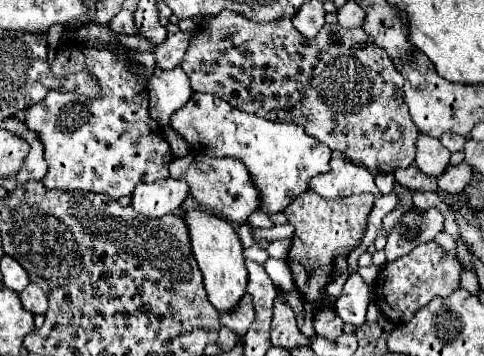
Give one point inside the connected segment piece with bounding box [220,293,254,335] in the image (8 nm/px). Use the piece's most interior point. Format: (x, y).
(240, 322)

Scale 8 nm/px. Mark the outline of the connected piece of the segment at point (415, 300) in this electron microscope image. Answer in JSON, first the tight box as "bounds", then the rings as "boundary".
{"bounds":[376,241,460,325],"boundary":[[[432,241],[422,243],[408,255],[396,261],[388,261],[380,269],[380,277],[376,281],[376,305],[390,323],[404,325],[434,297],[448,297],[450,293],[454,293],[458,289],[458,279],[460,263],[452,255],[442,253]]]}

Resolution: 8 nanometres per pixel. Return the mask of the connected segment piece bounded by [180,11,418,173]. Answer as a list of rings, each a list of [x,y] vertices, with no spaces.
[[[222,11],[218,17],[204,21],[200,31],[194,35],[186,57],[182,59],[180,67],[186,71],[190,85],[194,91],[204,91],[204,93],[214,93],[220,95],[222,99],[226,99],[232,107],[246,111],[246,113],[256,113],[264,119],[270,121],[290,121],[296,123],[300,127],[304,127],[304,131],[312,137],[316,137],[320,143],[326,143],[332,151],[340,151],[342,155],[346,155],[346,159],[368,167],[370,171],[380,171],[380,173],[392,173],[398,167],[408,167],[414,161],[416,149],[414,149],[414,141],[418,137],[418,127],[414,127],[410,115],[408,115],[408,107],[404,105],[402,99],[402,87],[404,87],[404,77],[400,75],[400,71],[394,67],[394,63],[390,61],[390,57],[386,55],[384,49],[376,47],[374,41],[362,31],[362,29],[344,29],[340,25],[324,25],[322,31],[314,37],[314,39],[306,39],[302,37],[290,19],[282,19],[282,21],[272,21],[272,23],[252,23],[246,17],[238,15],[238,13],[230,13],[230,11]]]

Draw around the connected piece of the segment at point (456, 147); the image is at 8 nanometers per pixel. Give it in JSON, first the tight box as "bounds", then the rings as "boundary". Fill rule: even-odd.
{"bounds":[440,133,466,153],"boundary":[[[446,133],[446,135],[442,135],[442,137],[440,137],[440,141],[442,141],[442,145],[444,145],[446,149],[450,149],[450,151],[454,153],[454,151],[462,151],[462,149],[464,149],[466,137],[460,137],[460,135]]]}

